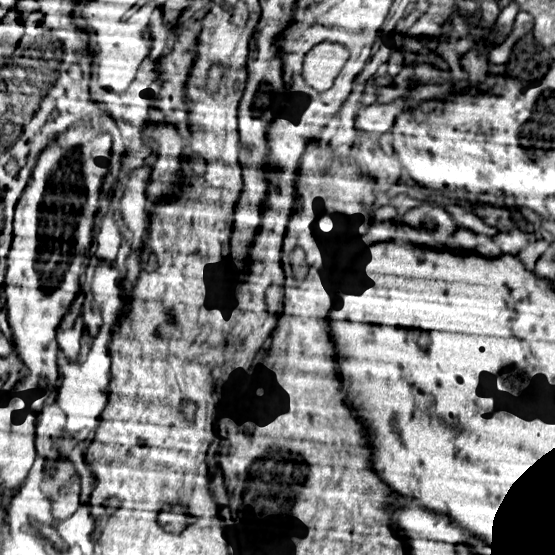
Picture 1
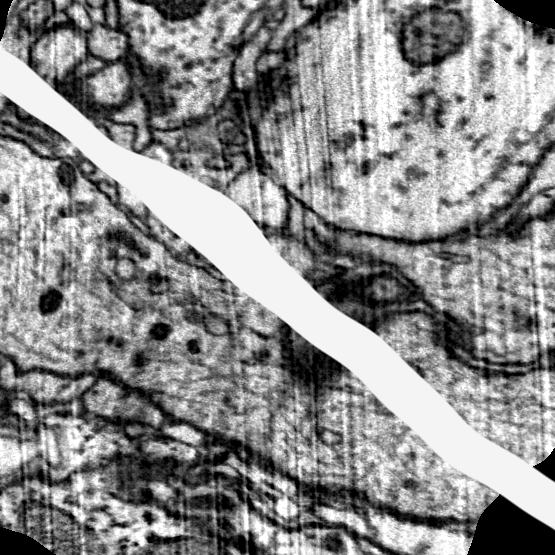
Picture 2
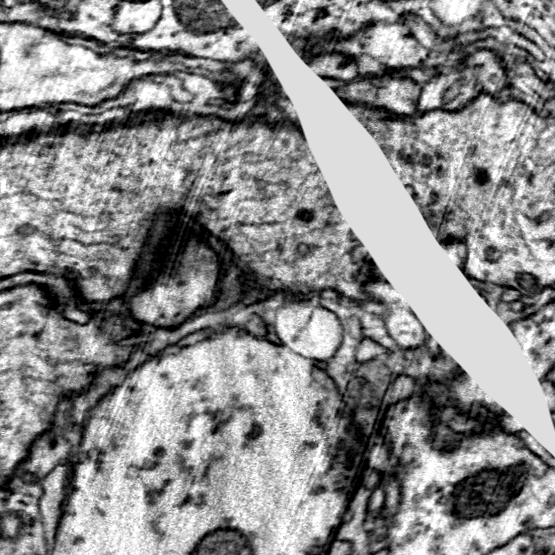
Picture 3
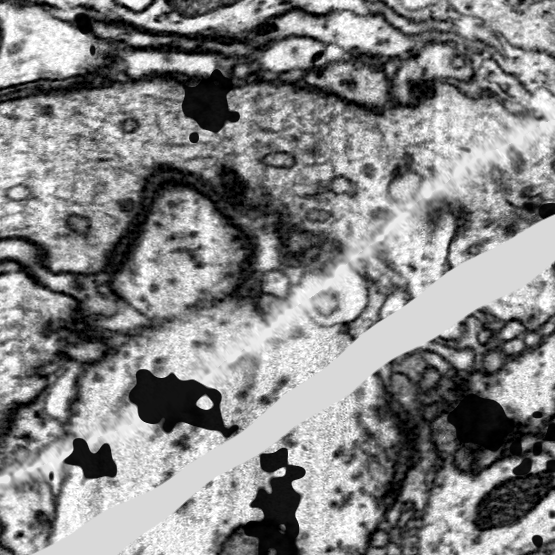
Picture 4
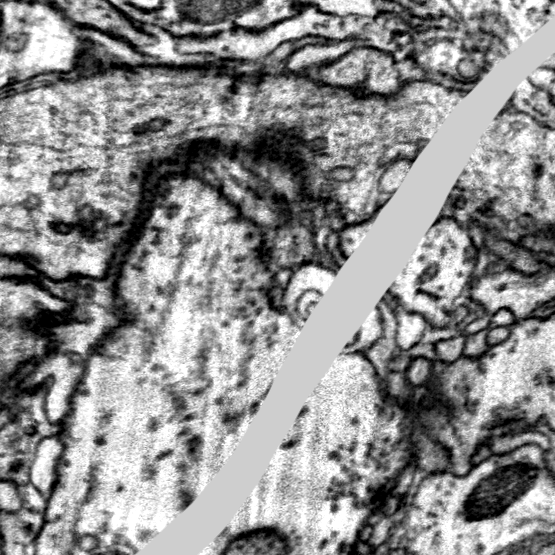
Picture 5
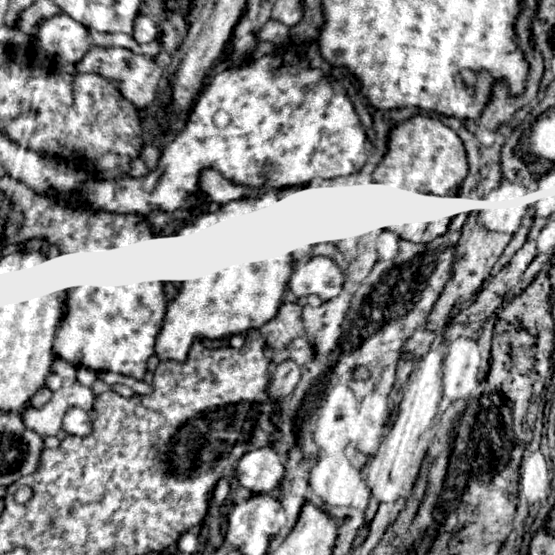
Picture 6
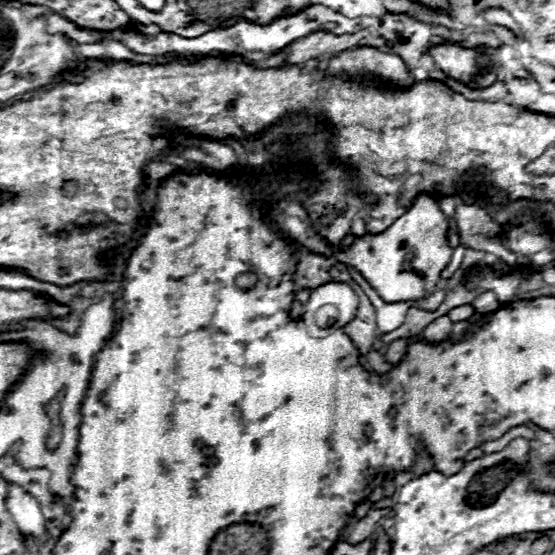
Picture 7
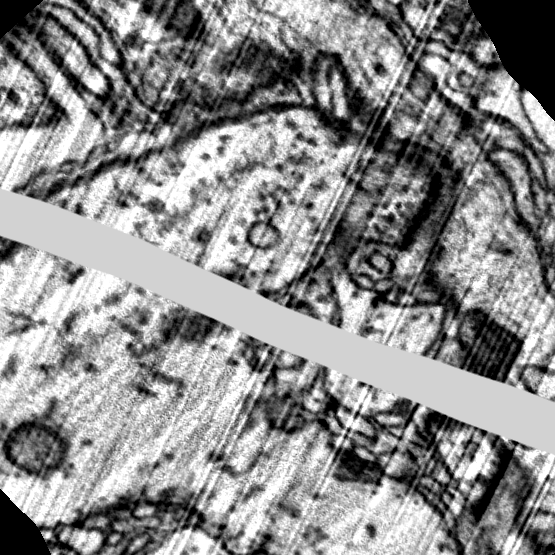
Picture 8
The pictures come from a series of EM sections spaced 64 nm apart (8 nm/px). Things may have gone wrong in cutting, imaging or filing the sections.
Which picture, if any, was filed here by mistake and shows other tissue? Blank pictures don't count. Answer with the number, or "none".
6

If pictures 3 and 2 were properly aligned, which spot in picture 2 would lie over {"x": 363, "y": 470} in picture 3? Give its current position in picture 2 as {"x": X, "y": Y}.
{"x": 261, "y": 67}

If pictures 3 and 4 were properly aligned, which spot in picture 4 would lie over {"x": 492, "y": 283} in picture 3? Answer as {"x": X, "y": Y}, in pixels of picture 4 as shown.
{"x": 497, "y": 318}

